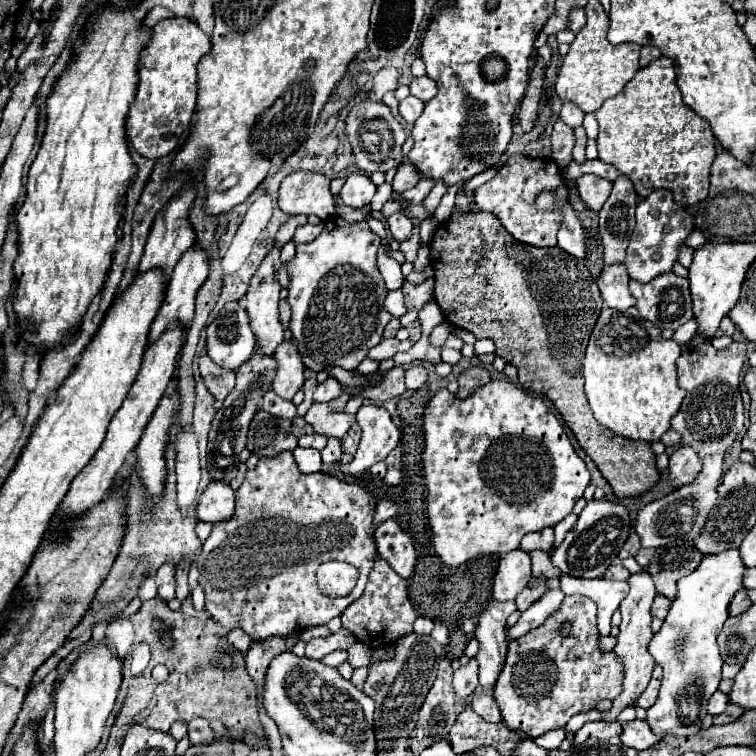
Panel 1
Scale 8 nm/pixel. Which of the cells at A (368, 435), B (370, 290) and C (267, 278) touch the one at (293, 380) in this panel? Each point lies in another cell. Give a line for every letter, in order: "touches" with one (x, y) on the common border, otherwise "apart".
A: apart
B: touches (298, 355)
C: touches (277, 348)

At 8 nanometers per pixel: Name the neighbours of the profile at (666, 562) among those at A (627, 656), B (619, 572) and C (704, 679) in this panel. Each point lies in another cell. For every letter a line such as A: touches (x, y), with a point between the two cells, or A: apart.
A: touches (651, 579)
B: apart
C: touches (684, 577)

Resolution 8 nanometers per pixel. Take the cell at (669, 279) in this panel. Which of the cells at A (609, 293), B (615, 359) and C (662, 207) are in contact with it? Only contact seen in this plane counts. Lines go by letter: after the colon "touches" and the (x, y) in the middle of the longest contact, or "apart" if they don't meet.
A: touches (632, 293)
B: touches (647, 319)
C: touches (650, 279)

